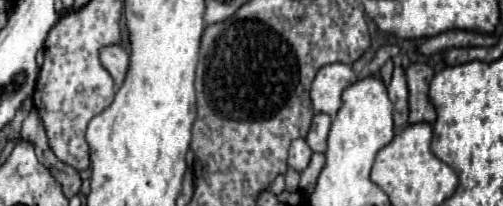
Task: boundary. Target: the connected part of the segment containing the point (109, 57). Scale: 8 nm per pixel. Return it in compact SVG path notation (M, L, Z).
M108 46L108 48L104 48L100 60L102 60L104 68L108 68L108 72L112 74L116 86L122 86L128 66L130 66L130 58L128 58L126 50L122 46Z

